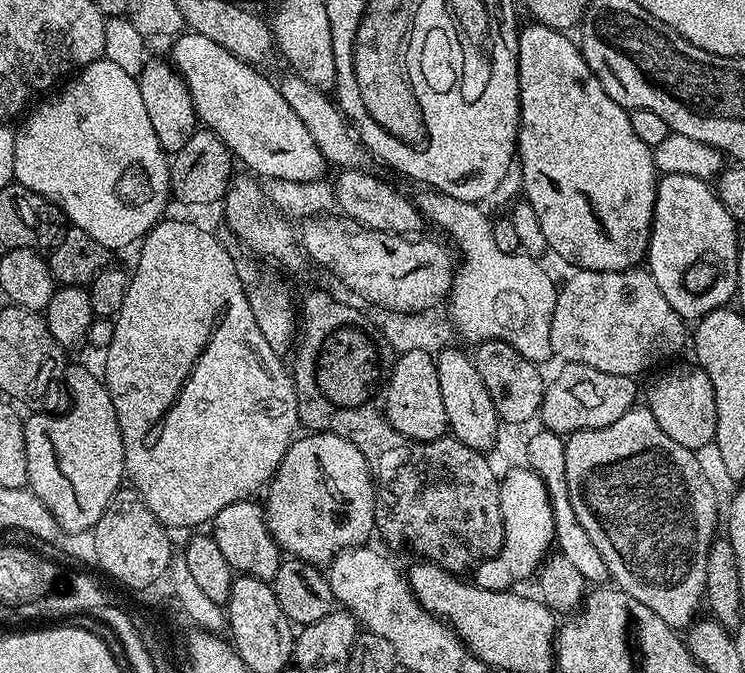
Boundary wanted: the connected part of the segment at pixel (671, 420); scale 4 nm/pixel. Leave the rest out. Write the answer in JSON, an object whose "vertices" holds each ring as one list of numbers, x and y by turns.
{"vertices":[[689,362,666,369,649,384,646,398,646,406,654,414,658,426,678,445,698,452,715,441,717,406,714,403,713,383,704,368]]}

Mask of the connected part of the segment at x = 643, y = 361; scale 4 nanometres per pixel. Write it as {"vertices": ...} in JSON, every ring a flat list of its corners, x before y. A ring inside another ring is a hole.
{"vertices":[[637,266,627,268,621,272,590,272,587,270,573,271,573,276,569,278,565,284,556,293,556,305,554,306,554,318,550,322,550,342,552,343,552,351,555,355,560,356,569,364,589,364,594,366,594,370,602,370,606,374,614,374,615,376,631,376,639,377,639,372,647,370,651,364,656,364,659,360,664,360,667,356,672,356,675,352,680,352,690,340,689,329,686,322,674,310,670,310,670,302,666,302,666,298,662,295,662,290,658,290,658,282,654,282,654,278,643,267]]}

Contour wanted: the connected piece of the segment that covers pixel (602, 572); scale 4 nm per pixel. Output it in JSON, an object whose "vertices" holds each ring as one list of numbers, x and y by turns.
{"vertices":[[547,430,536,432,534,438,530,438,528,443,526,464,543,478,546,492,552,499,554,530,556,531,554,544,559,555,568,559,582,573,582,578,586,582,604,582,609,579,606,562,602,558,602,554,598,554,598,546,594,546,590,534,586,534,586,530,582,530,582,526,578,522,578,514,574,514,574,505,570,502,570,486,566,482,566,446,564,441,565,437,558,432]]}

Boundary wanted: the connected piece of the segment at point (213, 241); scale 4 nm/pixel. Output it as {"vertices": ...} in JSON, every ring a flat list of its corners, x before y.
{"vertices":[[161,219,144,237,140,248,140,261,136,264,136,273,131,273,126,290,126,302,122,302,122,310,114,317,114,338,110,338,110,346,103,353,104,372,102,379,108,386,108,393,114,402,114,410,118,414,118,426,122,430,122,446,124,447,124,470,131,487,150,506,154,518,158,518,165,528,196,528,199,524,207,525,226,506,239,500,255,497,256,491,263,489,271,481,278,470,286,450,292,445,297,435,296,428,300,424,298,402,296,401,296,385,292,382,291,371,282,361,281,353,275,352,266,342,262,330,258,330,258,322,254,318,254,310,250,310,248,295,244,293,242,282,238,278,236,261,233,253,224,249,224,244,212,232,191,224,188,220]]}

